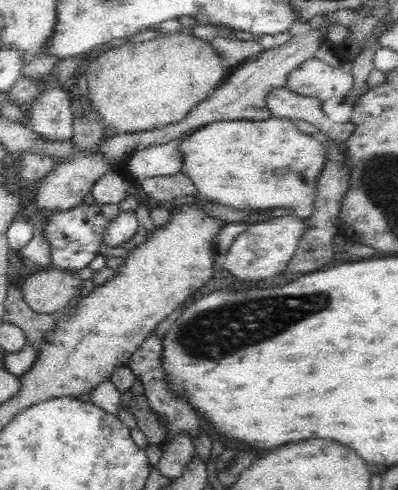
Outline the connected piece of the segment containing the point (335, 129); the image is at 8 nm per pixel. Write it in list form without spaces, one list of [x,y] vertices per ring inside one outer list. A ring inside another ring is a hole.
[[[286,86],[273,89],[265,101],[273,118],[307,121],[319,129],[329,141],[335,141],[337,145],[346,142],[355,129],[351,122],[340,124],[325,115],[321,109],[323,101],[320,99],[301,96]]]

